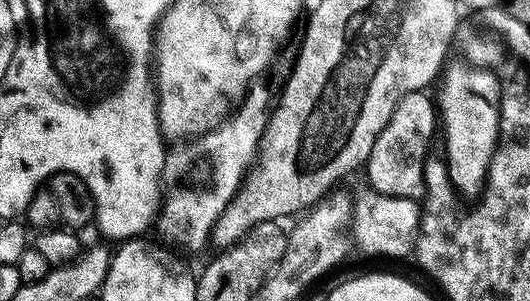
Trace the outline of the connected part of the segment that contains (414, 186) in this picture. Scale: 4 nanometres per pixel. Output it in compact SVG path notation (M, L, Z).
M418 90L409 92L393 108L389 122L375 140L365 163L370 189L377 194L398 198L423 197L423 146L431 142L431 133L437 130L437 108L430 93Z

